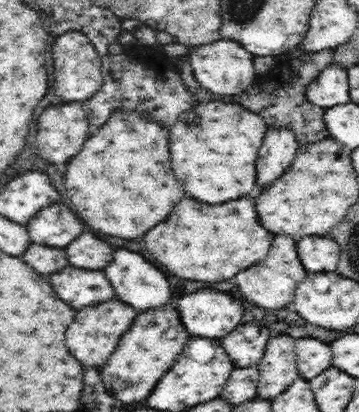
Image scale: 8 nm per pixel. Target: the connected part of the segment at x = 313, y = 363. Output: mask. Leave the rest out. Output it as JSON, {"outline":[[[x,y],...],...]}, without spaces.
{"outline":[[[298,339],[296,341],[296,353],[298,353],[298,365],[300,375],[307,380],[316,377],[324,369],[332,365],[332,351],[326,343],[318,339]]]}

